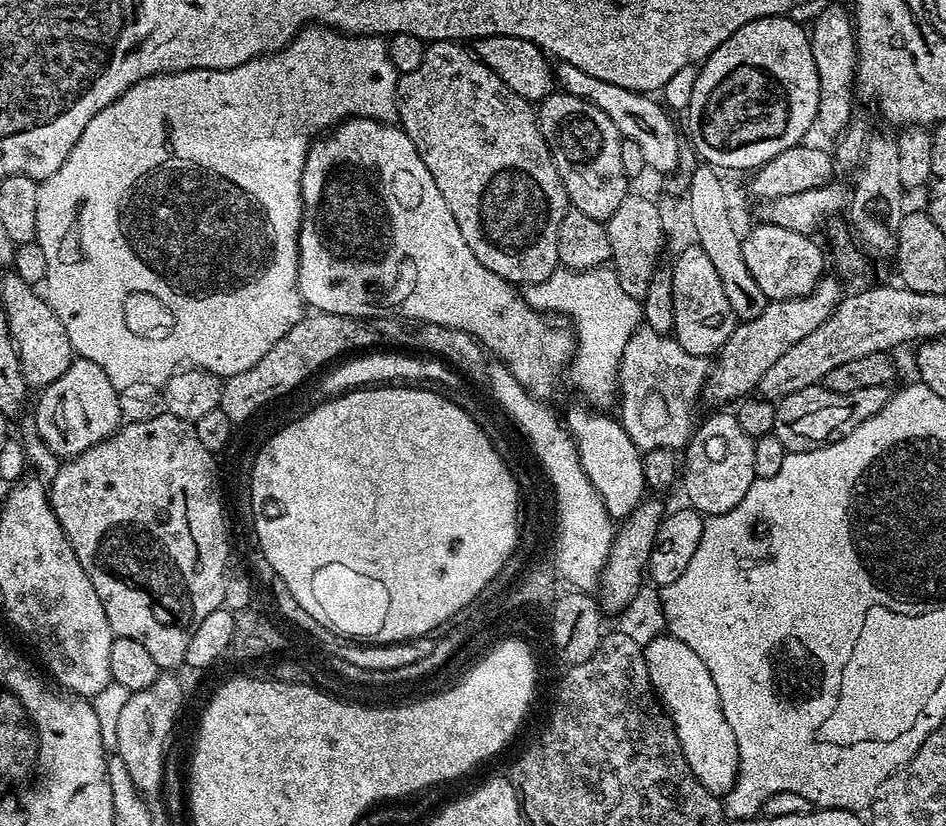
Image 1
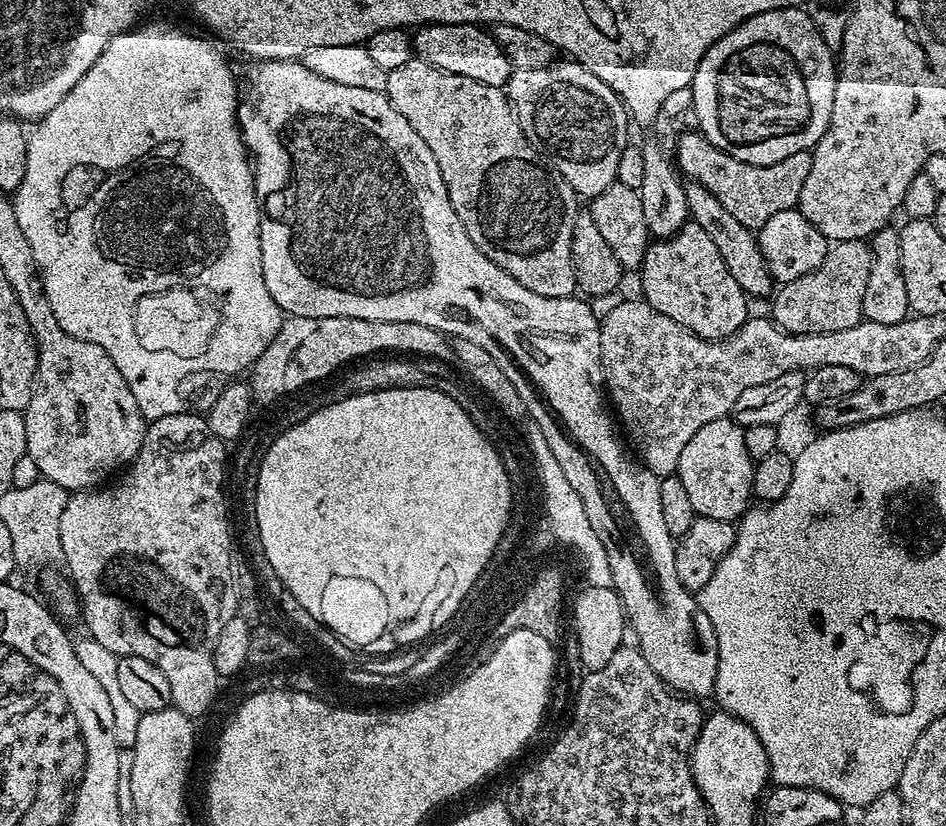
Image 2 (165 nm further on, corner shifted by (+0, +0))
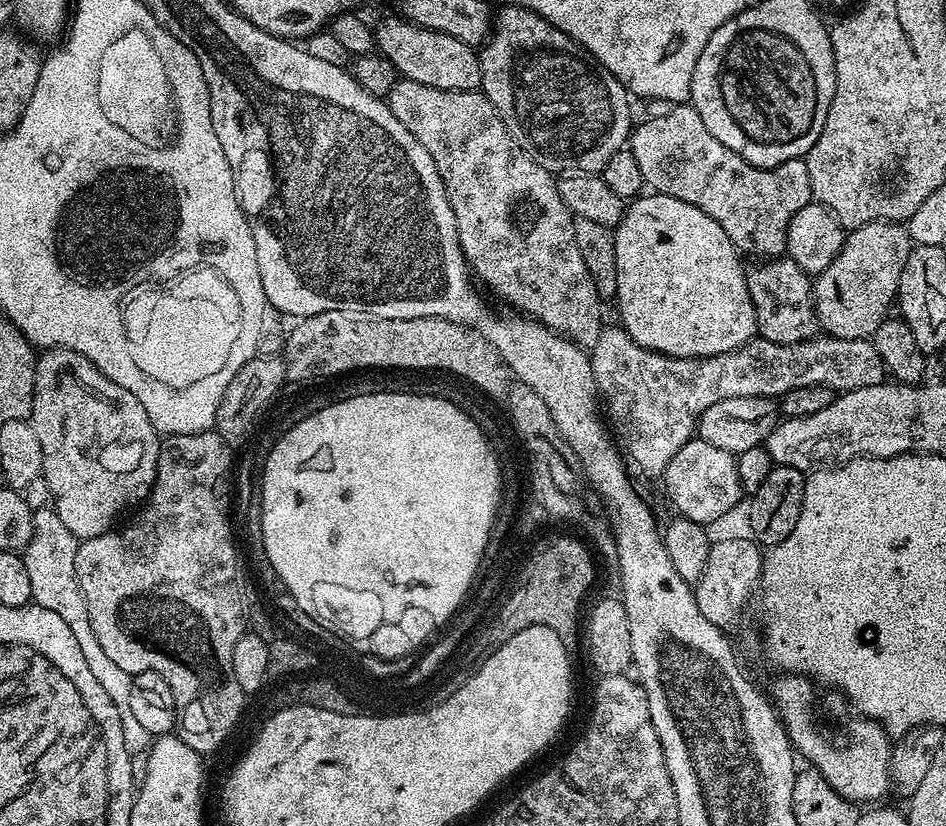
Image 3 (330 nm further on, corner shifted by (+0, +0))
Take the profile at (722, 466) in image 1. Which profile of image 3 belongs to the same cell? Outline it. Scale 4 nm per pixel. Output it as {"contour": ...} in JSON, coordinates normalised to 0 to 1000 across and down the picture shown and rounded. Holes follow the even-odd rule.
{"contour":[[[739,530],[727,533],[725,540],[721,540],[712,554],[708,554],[708,564],[704,564],[700,585],[711,613],[716,615],[714,619],[745,637],[753,637],[756,630],[776,619],[784,602],[778,552],[763,545],[763,540],[753,540]]]}

